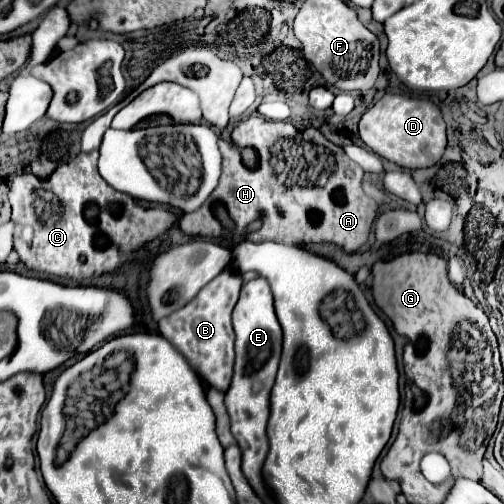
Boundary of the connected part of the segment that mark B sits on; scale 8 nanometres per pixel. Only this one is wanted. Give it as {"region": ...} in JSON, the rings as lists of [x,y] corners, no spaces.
{"region":[[[223,269],[217,279],[207,283],[195,299],[191,299],[185,307],[173,311],[165,319],[157,323],[159,333],[189,361],[189,365],[195,369],[201,379],[219,389],[225,391],[231,383],[233,373],[233,341],[235,333],[231,327],[231,311],[239,299],[239,291],[243,285],[241,273],[233,273],[229,269]]]}

